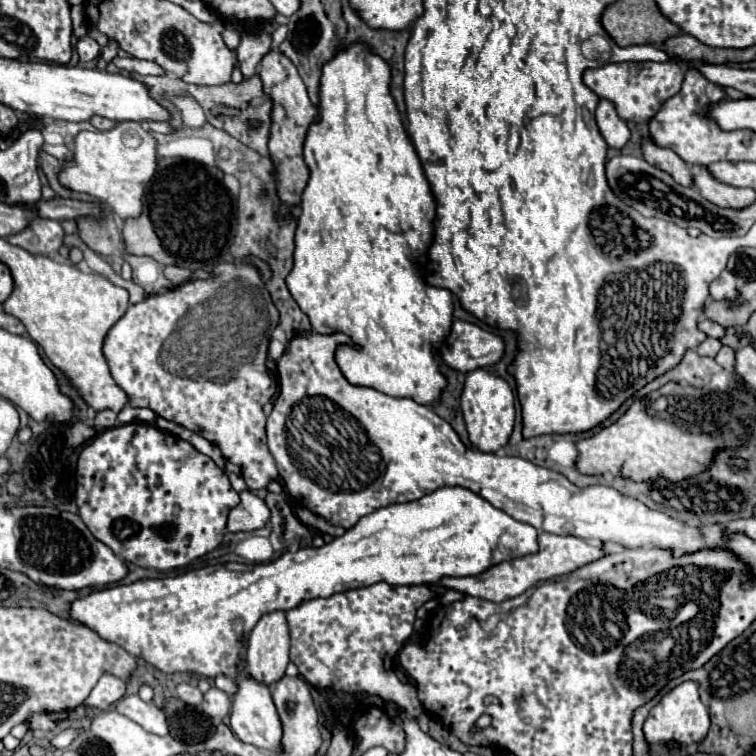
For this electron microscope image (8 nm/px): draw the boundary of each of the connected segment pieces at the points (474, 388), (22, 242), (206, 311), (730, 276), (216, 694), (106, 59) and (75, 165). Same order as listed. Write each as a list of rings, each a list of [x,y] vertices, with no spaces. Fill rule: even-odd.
[[[482,369],[472,371],[466,379],[460,405],[468,429],[468,439],[474,449],[484,453],[496,453],[508,443],[514,427],[514,393],[504,379]]]
[[[38,219],[28,229],[8,237],[12,245],[26,249],[32,255],[58,255],[64,247],[64,231],[58,221]]]
[[[240,259],[234,263],[222,263],[214,269],[214,275],[216,275],[216,279],[212,279],[212,281],[186,281],[186,283],[170,289],[164,295],[148,295],[144,301],[130,305],[126,315],[108,331],[108,337],[104,341],[104,355],[106,355],[106,361],[110,365],[110,373],[112,373],[114,381],[128,393],[130,403],[134,407],[150,407],[160,417],[164,417],[172,423],[178,423],[178,425],[202,435],[210,443],[218,445],[222,455],[230,463],[240,465],[242,477],[250,489],[264,489],[268,485],[268,481],[278,477],[274,457],[270,455],[270,451],[266,447],[266,415],[262,413],[262,405],[266,405],[272,399],[272,395],[276,393],[276,377],[270,371],[266,371],[264,363],[266,363],[266,349],[268,349],[270,333],[278,325],[278,311],[276,311],[276,307],[274,307],[274,303],[272,303],[272,299],[264,287],[264,281],[260,279],[258,271],[252,265],[242,263]]]
[[[722,271],[720,277],[716,281],[712,281],[710,285],[710,297],[714,301],[736,301],[740,297],[740,291],[738,291],[738,275],[734,275],[732,271]]]
[[[210,687],[210,691],[204,695],[202,709],[212,719],[224,719],[224,717],[228,717],[230,707],[232,707],[230,697],[224,691],[216,689],[216,687]]]
[[[112,39],[112,41],[108,41],[108,45],[106,47],[102,47],[102,53],[100,53],[100,61],[102,63],[110,63],[116,55],[118,55],[118,43]]]
[[[136,121],[118,123],[110,131],[80,131],[74,141],[74,161],[62,163],[60,183],[72,191],[88,193],[112,207],[122,219],[138,217],[144,187],[158,169],[156,139]]]

